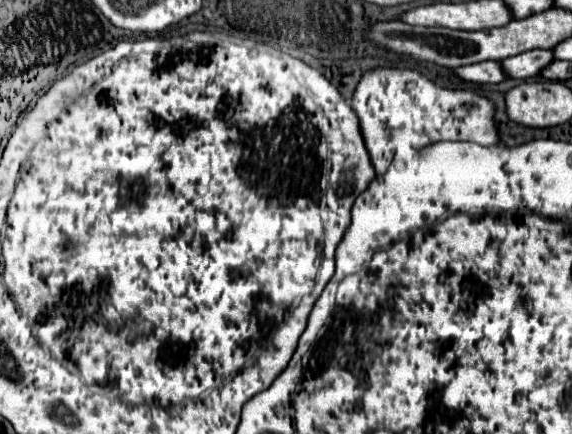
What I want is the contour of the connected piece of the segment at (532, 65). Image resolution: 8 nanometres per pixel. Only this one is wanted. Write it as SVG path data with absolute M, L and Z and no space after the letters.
M525 51L521 55L513 55L513 59L503 59L501 67L509 79L527 79L539 75L539 71L551 61L551 51Z

